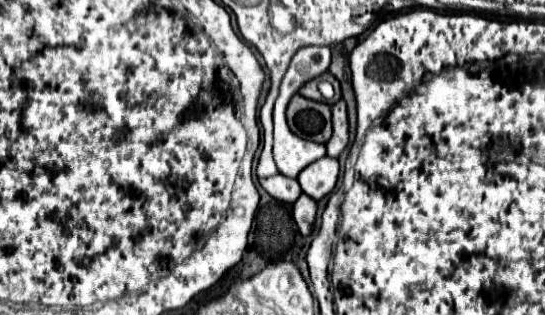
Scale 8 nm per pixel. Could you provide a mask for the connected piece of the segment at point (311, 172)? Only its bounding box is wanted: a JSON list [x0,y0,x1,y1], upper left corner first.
[297,156,339,200]

